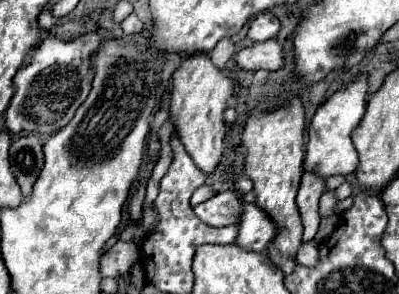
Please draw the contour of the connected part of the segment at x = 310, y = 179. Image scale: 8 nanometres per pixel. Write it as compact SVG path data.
M306 171L302 175L302 183L300 183L300 191L296 197L298 209L300 209L300 217L302 217L302 225L304 225L304 235L302 241L310 243L318 231L320 225L320 215L318 215L318 199L326 189L326 179Z

